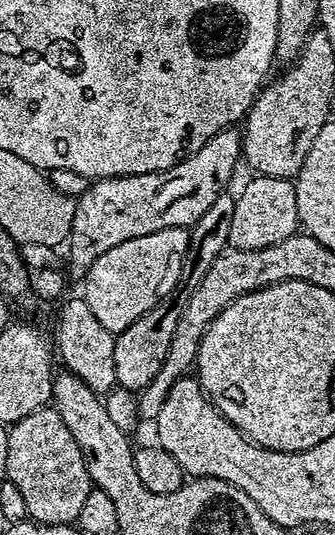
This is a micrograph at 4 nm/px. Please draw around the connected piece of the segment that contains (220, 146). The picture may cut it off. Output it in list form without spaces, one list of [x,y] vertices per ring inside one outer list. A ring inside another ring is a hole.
[[[234,127],[222,128],[201,150],[189,154],[181,162],[177,162],[164,172],[150,172],[136,176],[105,176],[101,180],[92,180],[80,196],[75,200],[73,226],[67,248],[67,264],[71,267],[69,276],[72,281],[82,281],[87,275],[89,266],[105,254],[105,250],[113,250],[121,242],[129,242],[129,238],[141,238],[145,234],[153,234],[166,228],[190,229],[213,206],[213,202],[224,191],[227,179],[235,172],[235,160],[241,156],[241,136]]]

